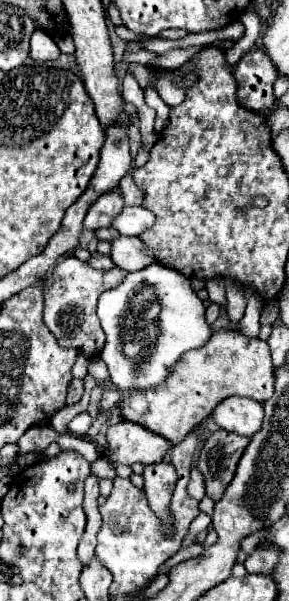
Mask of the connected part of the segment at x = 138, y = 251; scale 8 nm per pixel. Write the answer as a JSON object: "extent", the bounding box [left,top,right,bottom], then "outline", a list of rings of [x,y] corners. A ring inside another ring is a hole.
{"extent":[111,236,157,272],"outline":[[[119,236],[111,244],[113,244],[111,258],[125,272],[137,272],[137,270],[157,262],[153,258],[153,254],[149,254],[149,246],[143,246],[143,242],[139,238]]]}

